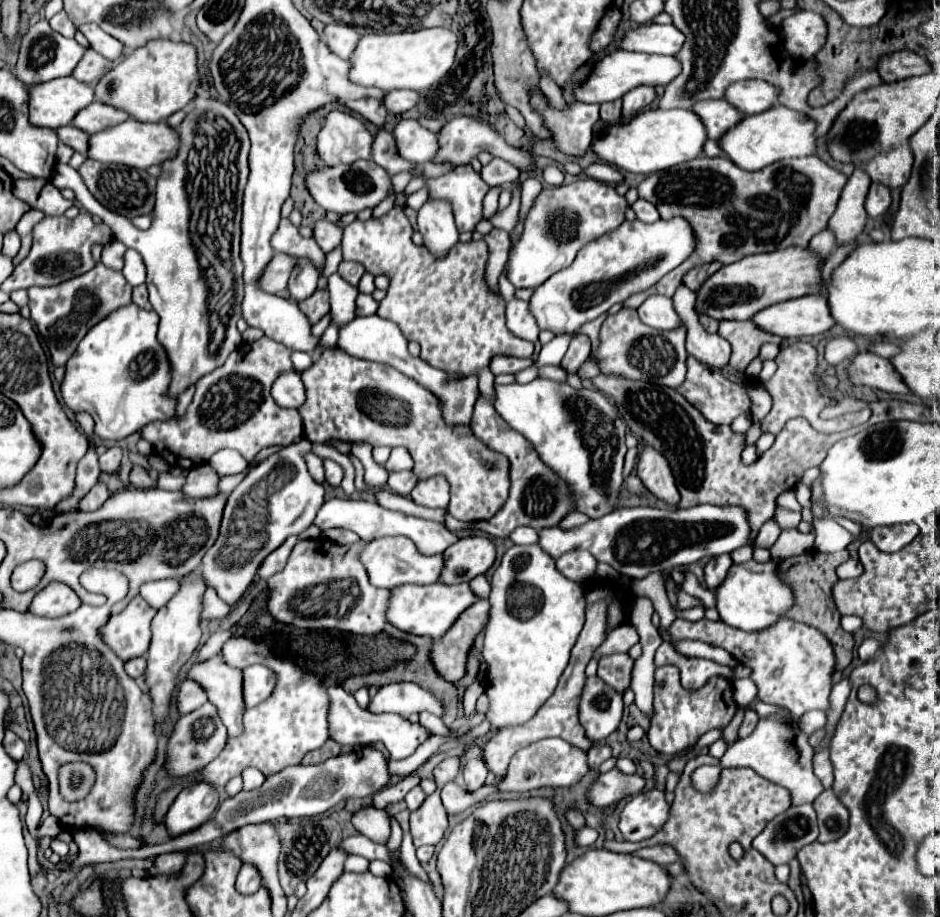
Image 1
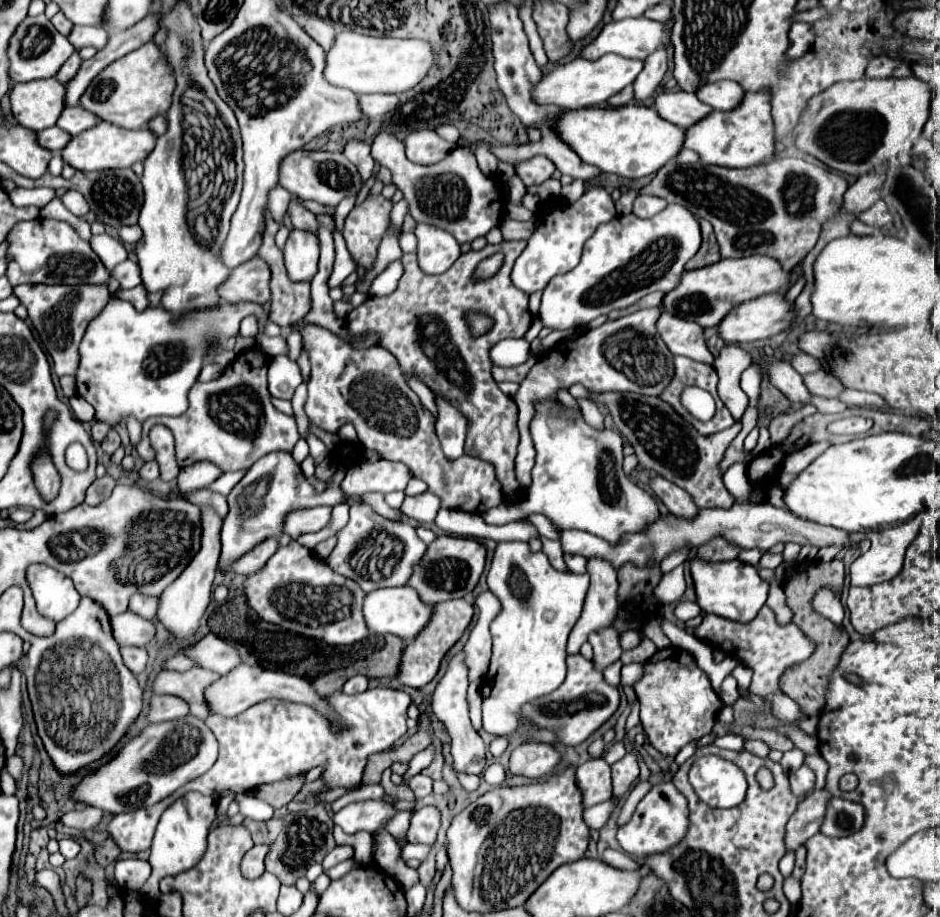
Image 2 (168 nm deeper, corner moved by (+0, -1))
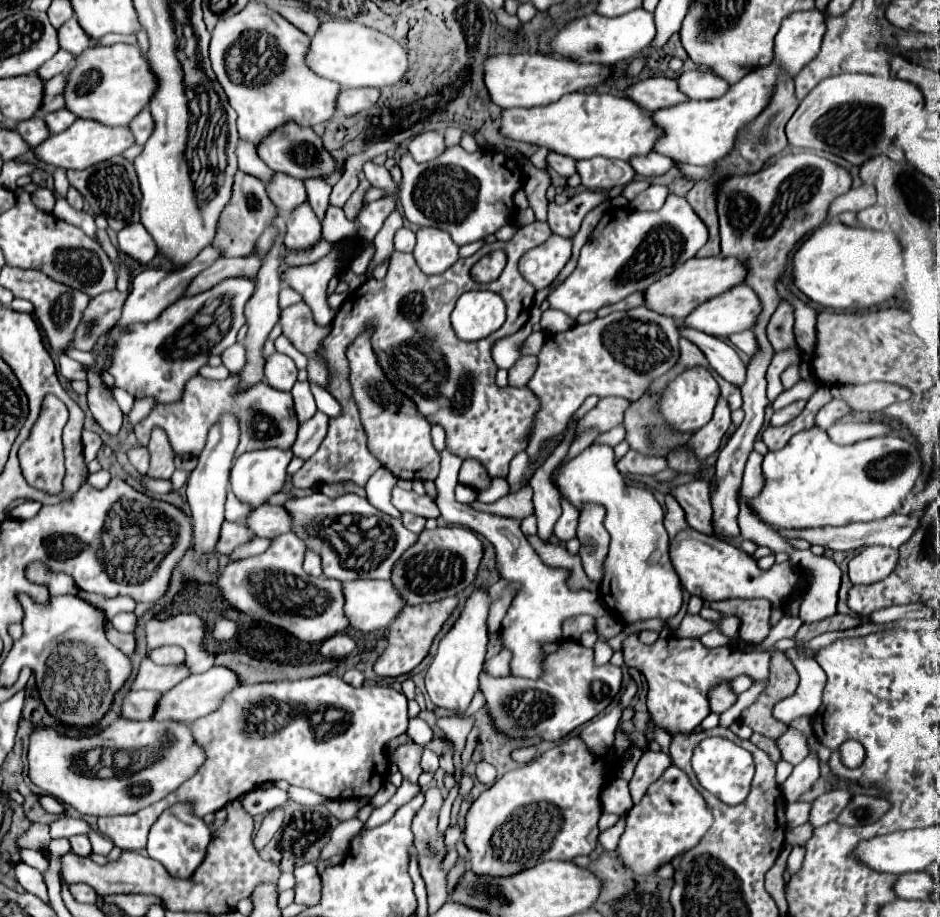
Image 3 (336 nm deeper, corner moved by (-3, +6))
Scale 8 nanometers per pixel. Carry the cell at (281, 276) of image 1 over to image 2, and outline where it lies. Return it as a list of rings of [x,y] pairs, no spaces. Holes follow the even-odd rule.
[[[252,257],[250,261],[234,267],[228,279],[218,285],[218,295],[224,301],[252,301],[268,303],[270,299],[270,269],[262,259]]]

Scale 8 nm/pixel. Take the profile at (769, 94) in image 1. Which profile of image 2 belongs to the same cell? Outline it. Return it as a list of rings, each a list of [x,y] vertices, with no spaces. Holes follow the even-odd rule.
[[[718,81],[718,83],[706,83],[702,85],[698,91],[696,91],[696,97],[710,105],[712,109],[718,109],[718,111],[728,111],[728,109],[734,109],[742,97],[744,97],[744,91],[742,87],[738,87],[736,83],[730,83],[730,81]]]

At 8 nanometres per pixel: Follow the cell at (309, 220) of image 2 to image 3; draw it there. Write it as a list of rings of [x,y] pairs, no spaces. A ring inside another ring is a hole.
[[[277,172],[273,182],[267,186],[267,194],[273,200],[273,204],[279,208],[279,212],[283,212],[283,214],[293,212],[293,208],[307,202],[305,184],[297,178],[285,176],[281,172]]]

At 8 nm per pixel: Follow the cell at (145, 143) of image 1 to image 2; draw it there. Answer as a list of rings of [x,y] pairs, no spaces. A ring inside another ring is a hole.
[[[100,121],[94,127],[82,131],[80,135],[72,137],[70,143],[60,151],[60,157],[66,165],[74,167],[76,171],[102,171],[102,169],[120,169],[130,167],[136,161],[144,161],[146,155],[154,149],[156,137],[148,129],[134,129],[126,131],[122,127],[114,127],[112,123]]]

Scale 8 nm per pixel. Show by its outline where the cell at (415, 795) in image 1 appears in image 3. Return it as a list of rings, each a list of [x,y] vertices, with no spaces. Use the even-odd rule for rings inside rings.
[[[425,750],[423,758],[421,758],[421,770],[423,772],[437,772],[437,768],[439,768],[439,758],[431,750]]]

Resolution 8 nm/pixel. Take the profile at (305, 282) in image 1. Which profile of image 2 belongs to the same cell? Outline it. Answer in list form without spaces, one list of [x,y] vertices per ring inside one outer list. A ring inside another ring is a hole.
[[[292,229],[284,247],[286,271],[292,281],[310,281],[318,269],[318,237],[310,231]]]

